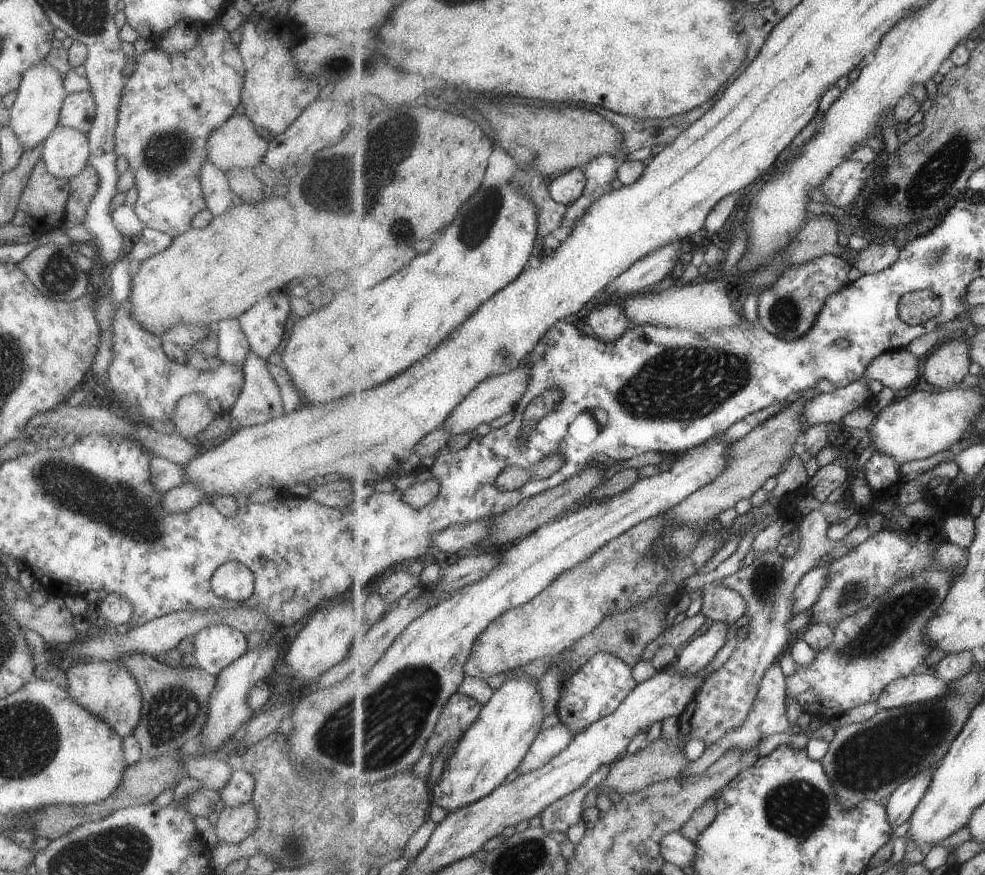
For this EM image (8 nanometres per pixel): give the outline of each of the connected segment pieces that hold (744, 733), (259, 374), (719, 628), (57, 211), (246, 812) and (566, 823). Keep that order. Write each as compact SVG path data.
M777 660L775 664L769 668L769 672L765 674L764 681L761 682L760 693L757 695L756 704L753 705L753 712L749 714L749 718L745 718L745 724L739 726L737 730L729 730L725 736L721 736L719 742L714 742L713 746L707 746L704 753L696 761L690 762L689 768L685 768L685 772L679 776L679 782L687 780L687 778L691 778L691 776L699 776L699 774L707 772L713 764L725 756L727 752L731 752L731 750L743 750L743 754L749 752L749 750L755 748L757 742L759 742L761 738L765 738L766 735L786 732L797 734L804 732L797 724L791 724L789 718L787 718L787 708L785 708L787 688L789 688L787 678L785 674L783 674L781 666L779 666L779 660Z
M247 352L245 362L243 362L243 386L239 396L235 399L228 415L231 419L237 420L240 427L250 427L256 424L263 424L272 418L281 416L283 412L283 404L279 396L279 388L267 371L267 363L263 358L259 358L253 352Z
M713 621L702 635L695 637L679 651L676 660L677 668L683 674L701 672L716 656L717 652L727 644L730 625Z
M39 158L33 170L31 170L31 174L29 174L29 178L27 178L23 190L21 190L21 196L19 196L17 208L15 208L13 214L13 218L19 218L19 222L17 222L17 220L9 220L9 224L12 224L14 227L21 227L21 224L27 224L27 218L29 218L29 220L33 220L31 229L35 233L37 233L37 230L45 233L46 231L61 227L64 222L65 203L68 194L68 180L53 178L53 176L47 172L42 159Z
M251 801L241 806L224 807L218 812L215 832L218 842L237 844L245 840L257 826L257 810Z
M614 764L601 766L601 770L597 770L585 786L581 786L575 792L557 799L545 810L542 810L539 816L541 826L545 829L545 832L547 834L551 832L565 833L571 826L577 824L579 820L583 822L583 811L585 810L583 803L585 797L593 788L597 788L609 776L609 772L611 772L613 766Z

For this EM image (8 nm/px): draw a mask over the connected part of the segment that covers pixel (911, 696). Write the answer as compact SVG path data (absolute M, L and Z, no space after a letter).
M909 675L891 682L877 700L879 708L893 709L949 694L949 683L935 675Z

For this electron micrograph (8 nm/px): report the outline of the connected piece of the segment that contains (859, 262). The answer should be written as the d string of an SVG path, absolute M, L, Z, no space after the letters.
M895 241L869 244L867 248L857 252L857 258L853 262L853 267L857 268L862 275L878 273L889 266L893 266L901 256L901 244Z

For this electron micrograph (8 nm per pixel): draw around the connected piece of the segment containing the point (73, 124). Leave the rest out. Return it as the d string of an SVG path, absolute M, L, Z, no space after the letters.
M90 90L68 93L60 106L58 125L87 134L94 114L95 102Z

